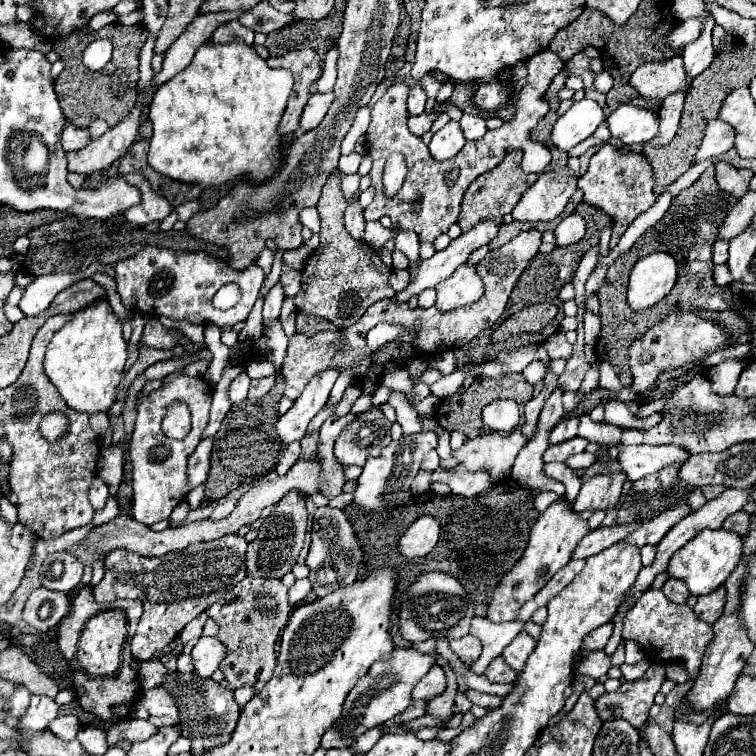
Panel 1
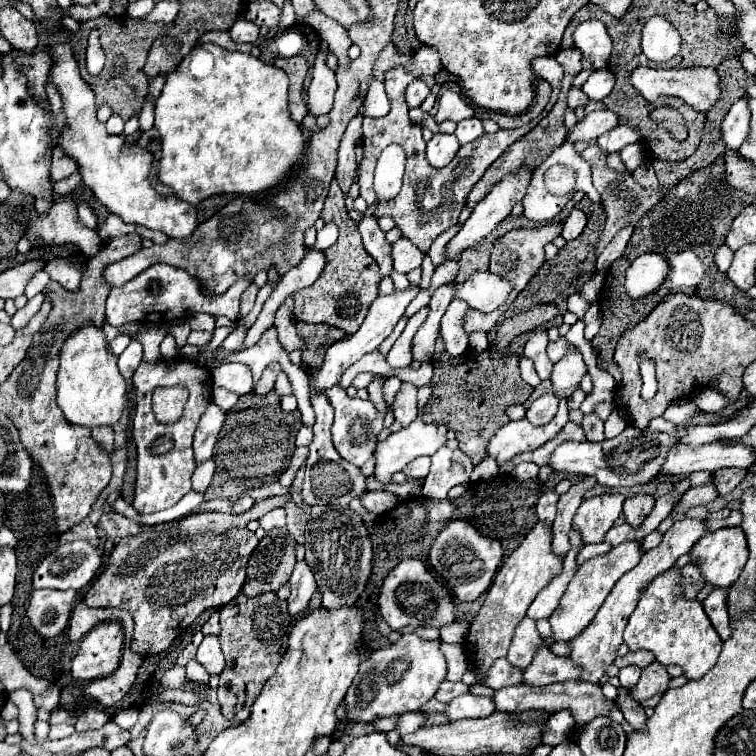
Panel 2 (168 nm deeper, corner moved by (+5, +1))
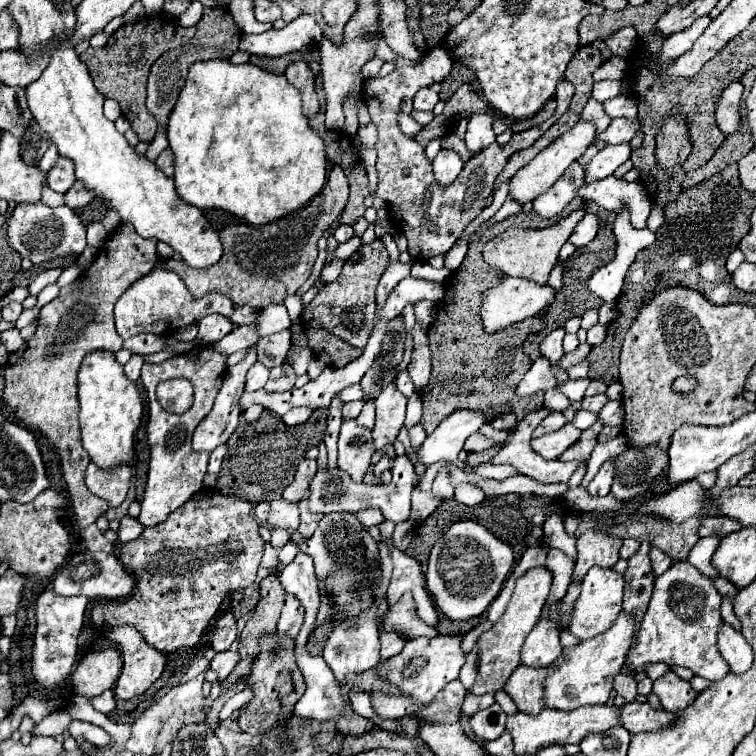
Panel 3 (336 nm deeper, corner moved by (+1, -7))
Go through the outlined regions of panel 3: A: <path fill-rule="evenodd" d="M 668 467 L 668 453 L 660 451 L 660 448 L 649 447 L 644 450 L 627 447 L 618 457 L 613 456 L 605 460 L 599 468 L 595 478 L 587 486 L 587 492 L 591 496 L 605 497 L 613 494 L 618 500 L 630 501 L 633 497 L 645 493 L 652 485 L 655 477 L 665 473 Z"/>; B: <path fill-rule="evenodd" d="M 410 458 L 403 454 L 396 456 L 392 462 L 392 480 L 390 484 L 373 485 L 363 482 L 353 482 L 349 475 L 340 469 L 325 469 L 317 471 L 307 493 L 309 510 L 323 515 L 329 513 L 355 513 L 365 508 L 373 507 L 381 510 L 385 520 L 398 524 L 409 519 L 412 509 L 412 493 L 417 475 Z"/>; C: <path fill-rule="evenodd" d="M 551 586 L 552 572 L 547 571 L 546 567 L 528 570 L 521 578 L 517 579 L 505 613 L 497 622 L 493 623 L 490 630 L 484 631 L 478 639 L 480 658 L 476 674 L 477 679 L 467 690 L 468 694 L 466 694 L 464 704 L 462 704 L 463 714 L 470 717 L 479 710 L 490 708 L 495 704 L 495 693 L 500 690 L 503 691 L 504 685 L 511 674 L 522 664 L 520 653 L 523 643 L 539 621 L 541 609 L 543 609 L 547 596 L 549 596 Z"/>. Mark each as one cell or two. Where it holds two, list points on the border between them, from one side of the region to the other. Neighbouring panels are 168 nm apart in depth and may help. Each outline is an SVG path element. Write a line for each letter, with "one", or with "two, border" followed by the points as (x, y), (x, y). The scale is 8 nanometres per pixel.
A: two, border (617, 457), (615, 475), (609, 490), (610, 492)
B: one
C: two, border (468, 693), (475, 696), (490, 692), (494, 693)

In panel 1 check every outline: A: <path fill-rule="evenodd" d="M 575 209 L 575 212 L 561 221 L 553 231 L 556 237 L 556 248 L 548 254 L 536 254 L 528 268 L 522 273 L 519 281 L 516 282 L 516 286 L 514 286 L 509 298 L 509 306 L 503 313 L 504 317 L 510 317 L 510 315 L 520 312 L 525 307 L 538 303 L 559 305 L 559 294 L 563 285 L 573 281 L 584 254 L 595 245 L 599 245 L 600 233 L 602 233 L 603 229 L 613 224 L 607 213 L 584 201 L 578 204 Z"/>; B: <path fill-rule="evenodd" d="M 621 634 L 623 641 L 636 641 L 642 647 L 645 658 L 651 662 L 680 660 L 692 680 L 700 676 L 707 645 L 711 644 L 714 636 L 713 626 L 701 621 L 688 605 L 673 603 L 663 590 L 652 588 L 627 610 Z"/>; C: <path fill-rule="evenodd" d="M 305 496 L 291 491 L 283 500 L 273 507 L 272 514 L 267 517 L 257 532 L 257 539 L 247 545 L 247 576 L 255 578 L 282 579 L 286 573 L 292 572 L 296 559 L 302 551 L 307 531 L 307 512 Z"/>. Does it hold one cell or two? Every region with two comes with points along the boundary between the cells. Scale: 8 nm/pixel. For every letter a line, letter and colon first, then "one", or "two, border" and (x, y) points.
A: two, border (574, 212), (586, 224), (583, 236), (569, 245), (556, 246)
B: one
C: one

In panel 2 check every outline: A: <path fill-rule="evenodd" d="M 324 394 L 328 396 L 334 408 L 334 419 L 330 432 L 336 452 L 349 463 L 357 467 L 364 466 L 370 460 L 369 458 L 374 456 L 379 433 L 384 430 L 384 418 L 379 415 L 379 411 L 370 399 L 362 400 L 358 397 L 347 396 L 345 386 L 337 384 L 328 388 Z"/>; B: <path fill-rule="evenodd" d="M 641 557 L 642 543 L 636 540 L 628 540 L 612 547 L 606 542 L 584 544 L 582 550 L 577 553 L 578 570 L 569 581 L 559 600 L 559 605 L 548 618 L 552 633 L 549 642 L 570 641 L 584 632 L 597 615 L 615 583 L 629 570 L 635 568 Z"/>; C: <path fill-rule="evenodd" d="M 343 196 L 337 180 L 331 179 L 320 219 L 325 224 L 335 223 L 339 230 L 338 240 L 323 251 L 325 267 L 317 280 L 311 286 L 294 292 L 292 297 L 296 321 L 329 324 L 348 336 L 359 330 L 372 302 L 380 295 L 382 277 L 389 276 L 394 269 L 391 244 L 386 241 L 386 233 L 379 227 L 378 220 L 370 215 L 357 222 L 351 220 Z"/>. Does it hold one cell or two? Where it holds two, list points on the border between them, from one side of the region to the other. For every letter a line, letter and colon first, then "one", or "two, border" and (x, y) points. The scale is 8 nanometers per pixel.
A: one
B: two, border (611, 549), (589, 557), (577, 568)
C: two, border (356, 222), (363, 247), (378, 266), (382, 276)

